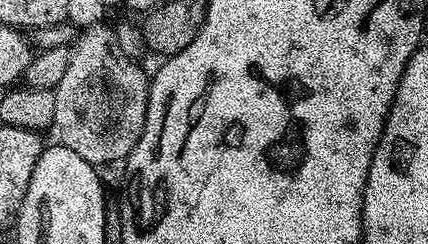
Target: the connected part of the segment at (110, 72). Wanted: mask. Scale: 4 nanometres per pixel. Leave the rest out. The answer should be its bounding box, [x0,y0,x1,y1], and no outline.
[53,24,149,166]

